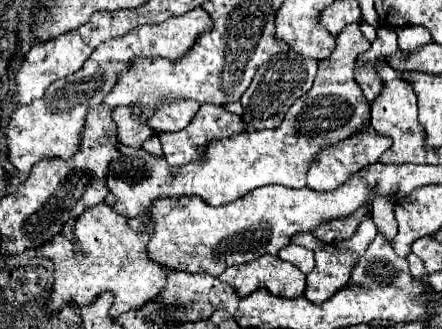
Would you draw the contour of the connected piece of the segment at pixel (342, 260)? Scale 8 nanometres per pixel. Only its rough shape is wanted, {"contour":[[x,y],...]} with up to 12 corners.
{"contour":[[365,216],[349,240],[315,250],[307,300],[321,304],[341,290],[377,234]]}

